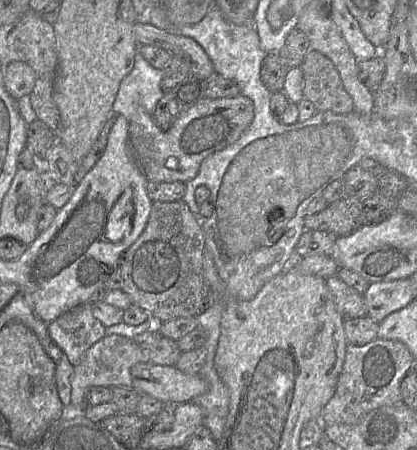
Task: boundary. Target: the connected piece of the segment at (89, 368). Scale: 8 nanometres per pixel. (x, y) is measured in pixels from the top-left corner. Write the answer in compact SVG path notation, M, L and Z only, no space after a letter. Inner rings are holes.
M117 334L104 336L84 353L81 362L74 367L70 404L76 409L83 409L87 405L87 392L93 386L132 387L131 368L137 363L146 361L148 361L147 352L133 339Z

